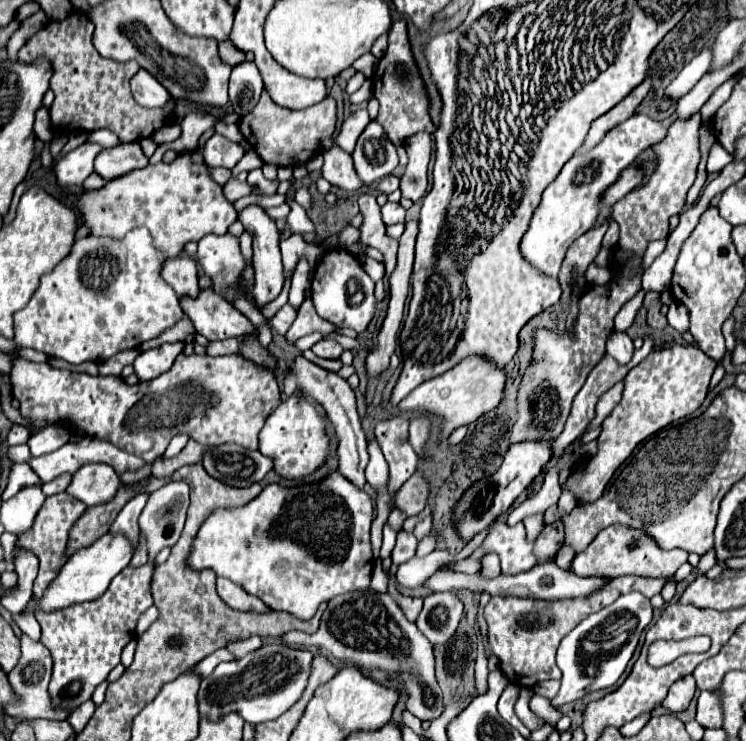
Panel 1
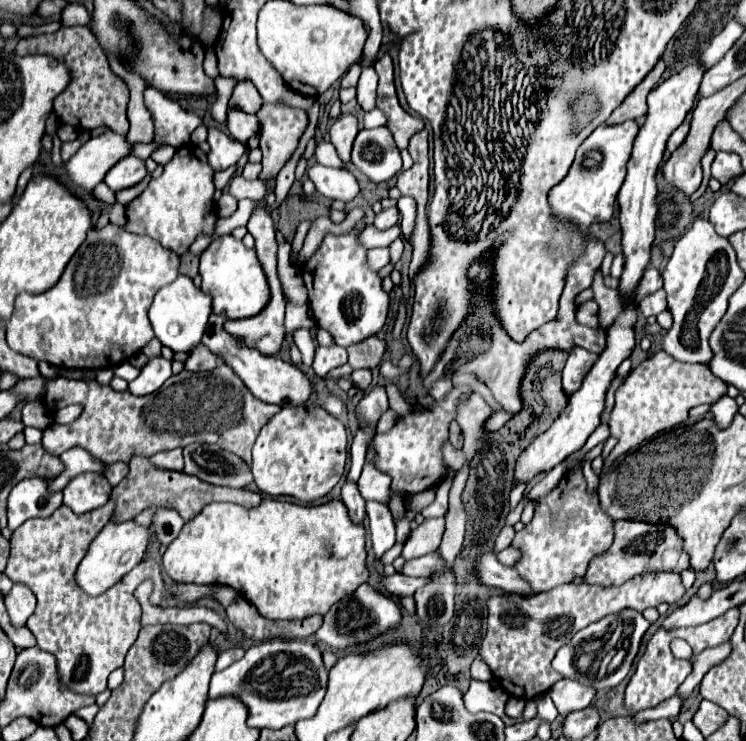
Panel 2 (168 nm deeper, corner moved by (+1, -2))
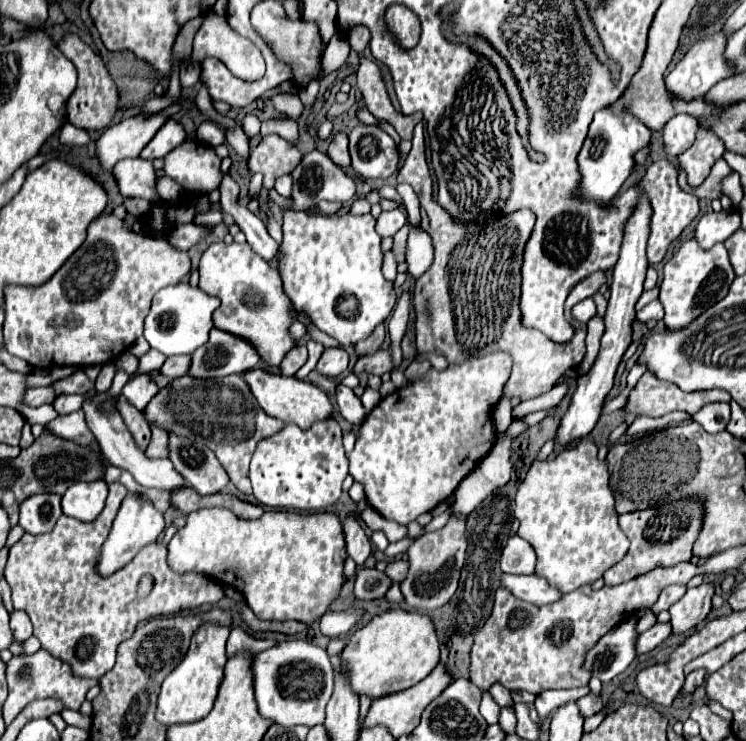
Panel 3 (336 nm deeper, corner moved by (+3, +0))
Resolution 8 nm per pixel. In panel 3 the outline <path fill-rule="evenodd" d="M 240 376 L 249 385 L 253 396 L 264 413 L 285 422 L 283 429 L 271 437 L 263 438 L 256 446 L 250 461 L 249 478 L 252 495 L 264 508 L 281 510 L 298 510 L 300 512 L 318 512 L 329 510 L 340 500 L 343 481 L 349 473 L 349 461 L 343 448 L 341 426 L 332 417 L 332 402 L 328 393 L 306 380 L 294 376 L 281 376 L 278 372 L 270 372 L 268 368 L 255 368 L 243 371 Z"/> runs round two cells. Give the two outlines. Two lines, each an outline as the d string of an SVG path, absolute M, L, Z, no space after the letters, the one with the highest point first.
M255 368L243 371L240 376L249 385L253 396L264 413L269 414L285 423L293 423L300 429L306 430L317 421L332 417L332 402L328 393L306 380L299 380L294 376L281 376L278 372L270 372L268 368Z
M333 417L317 421L306 430L293 423L256 446L250 461L252 495L264 508L318 512L329 510L340 500L349 461L343 448L341 426Z

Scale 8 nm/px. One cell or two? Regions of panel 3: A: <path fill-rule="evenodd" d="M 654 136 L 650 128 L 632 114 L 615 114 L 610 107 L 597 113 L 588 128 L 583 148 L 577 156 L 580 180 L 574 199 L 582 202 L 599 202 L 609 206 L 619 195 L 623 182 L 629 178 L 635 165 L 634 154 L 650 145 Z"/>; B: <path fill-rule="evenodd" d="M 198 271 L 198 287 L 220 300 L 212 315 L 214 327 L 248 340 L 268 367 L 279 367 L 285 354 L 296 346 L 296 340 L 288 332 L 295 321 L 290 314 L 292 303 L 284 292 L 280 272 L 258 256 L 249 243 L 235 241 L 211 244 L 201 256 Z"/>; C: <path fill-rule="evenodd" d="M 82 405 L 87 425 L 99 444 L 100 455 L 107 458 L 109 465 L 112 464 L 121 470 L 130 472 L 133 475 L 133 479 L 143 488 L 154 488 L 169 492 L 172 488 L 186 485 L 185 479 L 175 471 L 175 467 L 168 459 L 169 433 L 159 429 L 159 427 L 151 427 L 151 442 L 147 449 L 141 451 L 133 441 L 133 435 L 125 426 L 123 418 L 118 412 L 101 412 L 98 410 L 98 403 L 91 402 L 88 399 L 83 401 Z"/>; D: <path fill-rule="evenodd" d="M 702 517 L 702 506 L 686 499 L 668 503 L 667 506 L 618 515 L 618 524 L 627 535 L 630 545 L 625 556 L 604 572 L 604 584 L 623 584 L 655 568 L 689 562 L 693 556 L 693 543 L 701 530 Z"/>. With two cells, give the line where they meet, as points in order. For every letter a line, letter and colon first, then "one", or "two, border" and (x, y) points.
A: one
B: one
C: two, border (144, 451), (150, 458), (167, 458)
D: one

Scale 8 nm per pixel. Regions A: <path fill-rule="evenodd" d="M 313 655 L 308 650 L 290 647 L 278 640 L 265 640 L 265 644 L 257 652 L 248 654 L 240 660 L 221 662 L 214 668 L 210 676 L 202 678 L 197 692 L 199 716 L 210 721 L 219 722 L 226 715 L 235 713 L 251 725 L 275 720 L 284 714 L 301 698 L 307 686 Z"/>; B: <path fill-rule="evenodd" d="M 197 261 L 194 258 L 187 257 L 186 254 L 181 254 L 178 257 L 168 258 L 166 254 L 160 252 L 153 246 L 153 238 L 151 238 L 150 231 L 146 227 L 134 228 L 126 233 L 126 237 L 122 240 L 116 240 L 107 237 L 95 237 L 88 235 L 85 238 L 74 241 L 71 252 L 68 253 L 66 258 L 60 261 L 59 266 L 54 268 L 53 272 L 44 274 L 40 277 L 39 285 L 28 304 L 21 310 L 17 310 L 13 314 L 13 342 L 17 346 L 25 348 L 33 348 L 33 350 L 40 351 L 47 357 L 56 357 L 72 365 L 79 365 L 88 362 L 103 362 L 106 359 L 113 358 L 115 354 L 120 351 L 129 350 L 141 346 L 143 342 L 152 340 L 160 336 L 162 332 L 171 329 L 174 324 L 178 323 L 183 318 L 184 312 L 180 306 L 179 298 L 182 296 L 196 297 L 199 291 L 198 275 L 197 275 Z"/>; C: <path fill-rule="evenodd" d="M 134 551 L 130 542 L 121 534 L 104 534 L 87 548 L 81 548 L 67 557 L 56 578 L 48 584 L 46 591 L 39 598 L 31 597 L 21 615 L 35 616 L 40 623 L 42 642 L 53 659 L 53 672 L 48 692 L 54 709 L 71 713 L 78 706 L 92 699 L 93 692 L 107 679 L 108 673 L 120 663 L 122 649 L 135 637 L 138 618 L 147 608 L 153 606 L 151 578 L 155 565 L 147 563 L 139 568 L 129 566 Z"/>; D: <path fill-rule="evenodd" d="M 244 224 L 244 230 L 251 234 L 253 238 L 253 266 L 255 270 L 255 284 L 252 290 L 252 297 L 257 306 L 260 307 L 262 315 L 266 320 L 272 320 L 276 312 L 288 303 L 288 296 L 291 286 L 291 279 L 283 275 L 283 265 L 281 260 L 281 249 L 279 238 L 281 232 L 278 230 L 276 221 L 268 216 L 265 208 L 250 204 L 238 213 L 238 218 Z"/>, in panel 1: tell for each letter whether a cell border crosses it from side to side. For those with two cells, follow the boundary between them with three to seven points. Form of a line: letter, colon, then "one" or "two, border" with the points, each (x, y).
A: one
B: two, border (167, 257), (161, 264), (160, 274), (174, 290), (178, 299)
C: two, border (128, 566), (126, 565), (95, 599), (75, 603), (49, 612), (39, 610), (35, 615)
D: two, border (285, 278), (279, 293), (260, 308)

